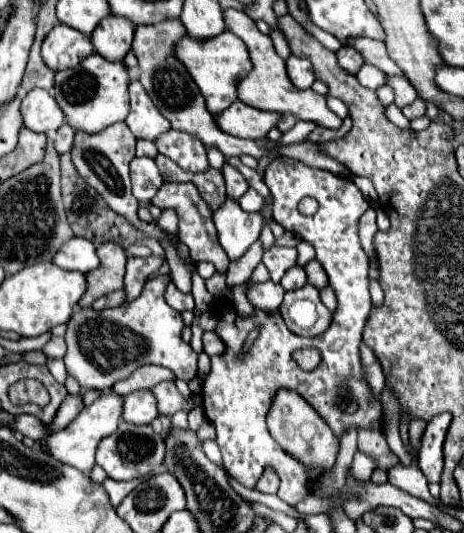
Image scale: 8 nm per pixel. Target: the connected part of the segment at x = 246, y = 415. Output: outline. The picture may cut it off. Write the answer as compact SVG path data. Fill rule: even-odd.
M288 157L274 159L266 167L264 183L274 195L274 221L280 223L286 231L298 233L304 241L314 245L316 259L328 273L330 287L336 293L338 307L332 315L330 327L322 335L300 337L286 327L280 311L268 313L254 309L250 317L240 317L230 301L220 299L216 305L218 323L214 333L222 339L226 349L222 355L210 357L212 371L202 383L202 405L206 417L216 427L216 441L228 475L244 487L254 489L264 467L272 465L280 477L278 497L286 503L298 503L310 493L310 473L298 459L280 449L266 425L266 415L280 389L290 389L302 395L328 423L336 439L340 439L348 429L380 427L382 403L368 389L360 361L362 329L372 307L368 293L368 257L358 239L358 219L368 209L368 201L350 179L336 177L330 171L312 169ZM304 197L314 197L320 205L318 213L312 217L302 217L298 213L298 203ZM254 325L262 327L260 335L254 339L250 353L246 357L238 357L238 351L242 351L242 345ZM304 347L316 347L322 353L322 363L314 371L302 371L292 359L292 353Z

